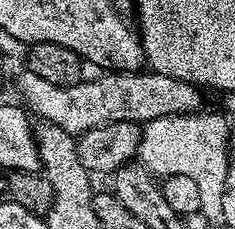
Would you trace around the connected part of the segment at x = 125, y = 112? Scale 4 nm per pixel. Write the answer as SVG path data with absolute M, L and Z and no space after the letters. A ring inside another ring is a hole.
M109 71L103 79L81 80L78 85L66 89L55 87L55 83L47 83L47 79L39 79L39 75L34 73L22 73L17 81L17 89L28 112L38 113L41 121L49 121L72 135L86 133L107 123L146 123L163 116L196 114L202 108L202 90L198 86L152 71Z

